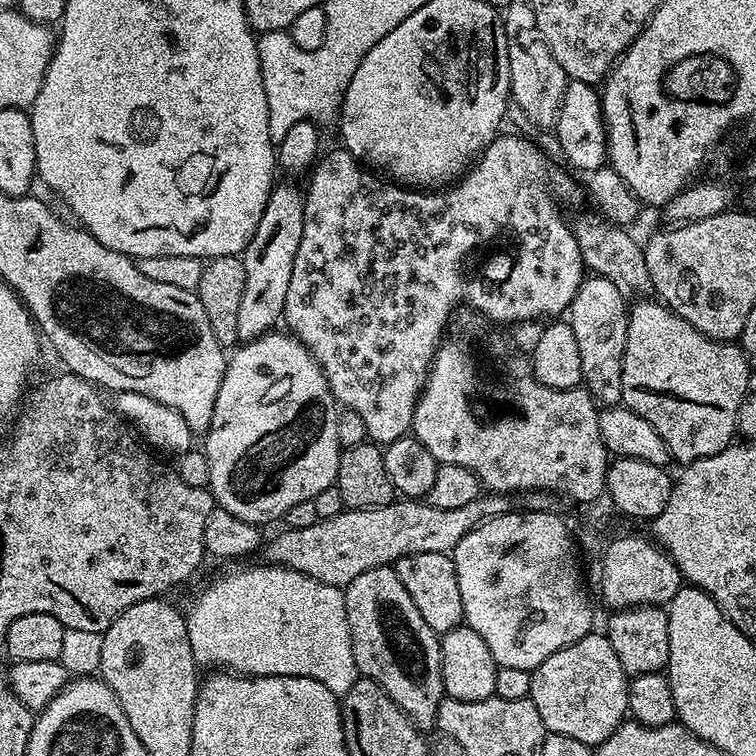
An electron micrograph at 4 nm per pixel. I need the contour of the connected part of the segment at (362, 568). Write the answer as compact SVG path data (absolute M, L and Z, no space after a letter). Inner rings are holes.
M481 494L454 510L442 510L420 498L400 498L390 504L349 508L334 518L317 518L314 526L284 528L281 536L263 545L263 559L281 568L298 570L318 582L344 588L354 582L358 574L366 574L371 568L395 565L404 556L451 553L470 530L503 512L513 511L512 500L508 494Z

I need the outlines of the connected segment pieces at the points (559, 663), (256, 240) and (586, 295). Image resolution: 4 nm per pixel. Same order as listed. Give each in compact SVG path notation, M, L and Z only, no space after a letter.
M593 630L578 642L550 654L546 662L533 668L530 699L538 706L548 732L578 738L578 742L598 745L606 742L628 716L628 681L614 646L607 635Z
M277 183L266 202L266 210L262 210L262 218L258 218L258 230L254 230L254 238L250 238L242 253L246 266L246 290L242 290L242 302L238 306L238 334L241 341L256 340L265 332L273 331L281 323L286 306L286 290L290 290L290 274L294 274L298 242L302 242L303 225L304 192L292 184Z
M589 275L580 283L578 294L566 313L567 323L574 330L578 342L578 355L582 361L582 384L593 400L604 406L621 403L622 358L626 350L628 333L628 309L626 298L605 276Z

